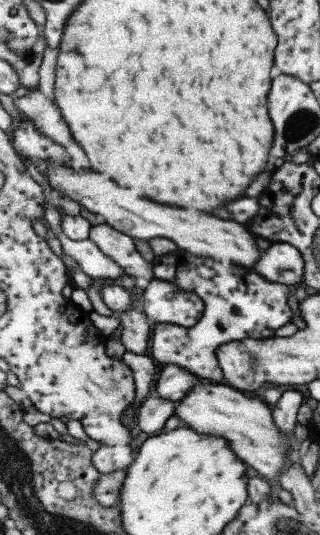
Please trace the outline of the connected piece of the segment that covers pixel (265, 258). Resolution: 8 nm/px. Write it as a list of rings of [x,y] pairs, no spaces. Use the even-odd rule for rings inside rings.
[[[270,242],[253,264],[253,271],[267,281],[294,288],[303,285],[303,260],[291,244]]]

